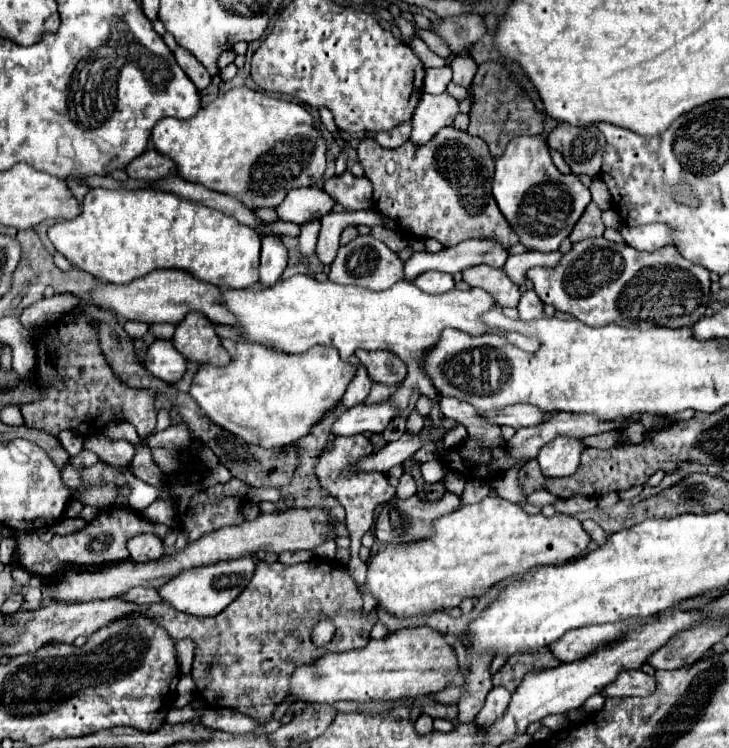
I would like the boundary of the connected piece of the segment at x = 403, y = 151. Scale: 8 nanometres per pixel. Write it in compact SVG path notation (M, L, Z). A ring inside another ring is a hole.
M453 126L439 130L427 144L415 146L405 142L395 150L381 148L375 140L363 140L357 146L359 162L365 168L365 178L373 184L373 204L375 208L395 220L399 230L409 238L435 238L443 246L457 246L463 240L479 238L479 240L495 240L505 248L517 244L517 234L505 222L503 214L497 208L497 202L491 196L491 180L495 172L493 156L487 150L487 144L481 138L469 136Z

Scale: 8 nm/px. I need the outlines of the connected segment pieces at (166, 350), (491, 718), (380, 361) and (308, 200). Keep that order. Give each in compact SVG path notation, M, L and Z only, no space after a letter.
M155 340L145 354L143 366L149 374L167 384L179 382L185 374L185 358L175 352L169 340Z
M493 688L487 694L487 700L485 700L483 710L475 718L475 726L481 728L483 732L487 728L491 728L505 714L505 710L509 706L509 700L511 700L511 694L505 688Z
M357 350L355 356L367 368L367 374L373 382L397 386L407 376L405 362L399 360L393 352L387 352L387 350L375 350L375 352Z
M311 186L311 188L295 188L285 196L281 206L275 210L283 222L305 224L311 220L321 220L325 214L331 212L333 206L335 200L327 192Z

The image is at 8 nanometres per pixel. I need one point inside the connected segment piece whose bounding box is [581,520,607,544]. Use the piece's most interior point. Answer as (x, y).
(593, 528)

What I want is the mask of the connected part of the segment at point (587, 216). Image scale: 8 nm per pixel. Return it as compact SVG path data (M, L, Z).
M591 202L587 206L587 210L583 212L583 216L579 218L579 222L575 224L569 240L581 242L585 238L599 238L599 236L603 236L603 232L605 232L605 226L601 222L601 210L597 208L595 202Z

